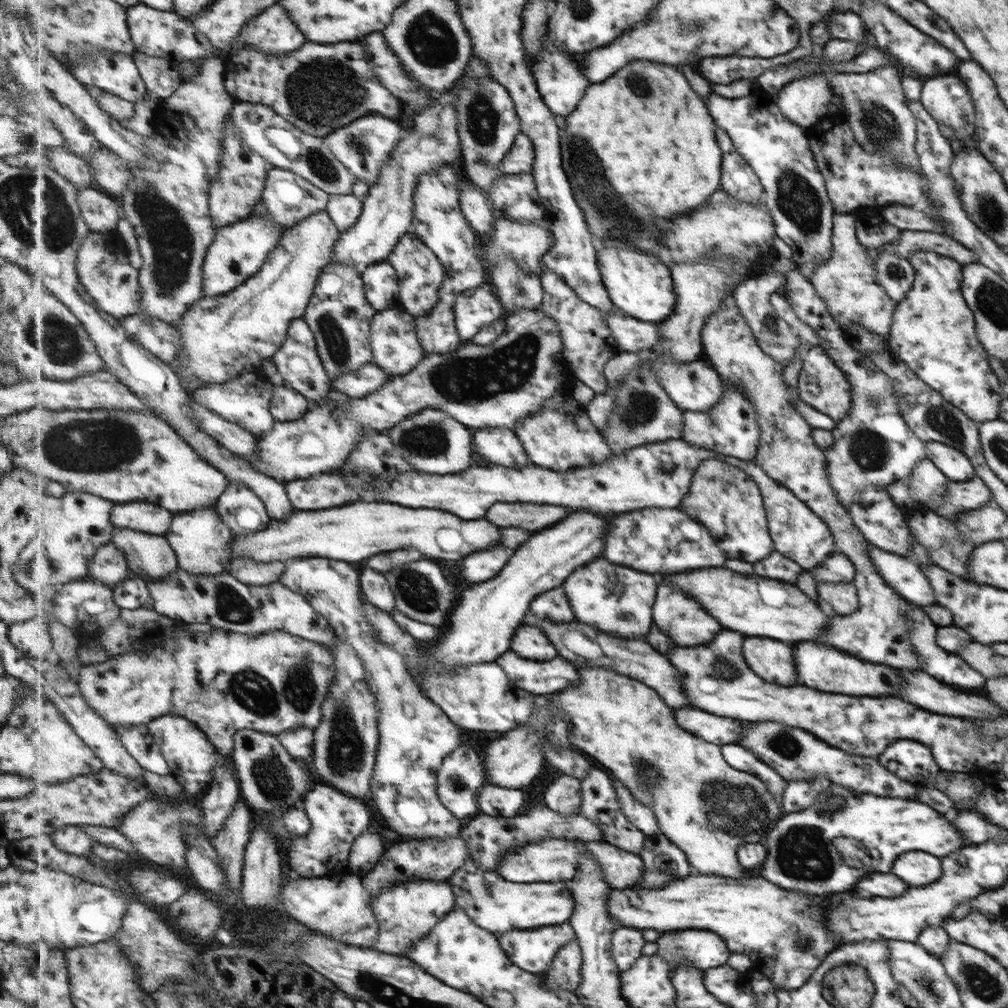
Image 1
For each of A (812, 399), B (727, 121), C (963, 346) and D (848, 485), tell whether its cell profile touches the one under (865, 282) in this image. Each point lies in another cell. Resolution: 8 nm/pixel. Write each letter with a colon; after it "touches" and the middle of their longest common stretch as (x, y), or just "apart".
A: apart
B: touches (830, 241)
C: touches (890, 319)
D: touches (824, 303)

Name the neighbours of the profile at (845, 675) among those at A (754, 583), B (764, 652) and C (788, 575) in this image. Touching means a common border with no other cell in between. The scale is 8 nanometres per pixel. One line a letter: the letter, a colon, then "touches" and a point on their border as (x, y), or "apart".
A: touches (804, 640)
B: touches (794, 665)
C: apart

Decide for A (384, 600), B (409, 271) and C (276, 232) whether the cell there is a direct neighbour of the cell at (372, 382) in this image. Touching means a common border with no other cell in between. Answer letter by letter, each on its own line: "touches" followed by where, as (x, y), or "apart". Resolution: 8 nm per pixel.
A: apart
B: apart
C: apart

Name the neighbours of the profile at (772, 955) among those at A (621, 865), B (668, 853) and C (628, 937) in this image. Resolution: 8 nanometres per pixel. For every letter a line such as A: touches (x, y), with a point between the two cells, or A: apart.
A: touches (626, 887)
B: touches (666, 883)
C: touches (631, 927)

